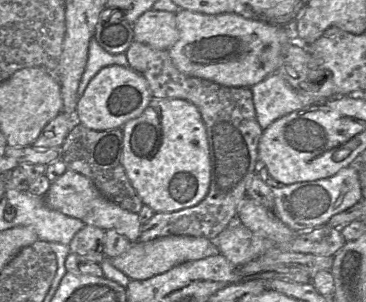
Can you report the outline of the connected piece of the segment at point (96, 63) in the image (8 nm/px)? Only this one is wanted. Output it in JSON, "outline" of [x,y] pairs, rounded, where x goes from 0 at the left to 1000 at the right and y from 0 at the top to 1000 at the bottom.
{"outline":[[[260,123],[246,129],[238,175],[238,205],[210,291],[210,325],[219,325],[246,265],[279,225],[301,215],[328,215],[350,222],[344,175],[303,179],[284,166]]]}

